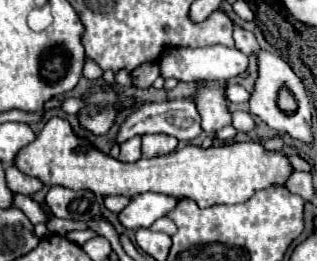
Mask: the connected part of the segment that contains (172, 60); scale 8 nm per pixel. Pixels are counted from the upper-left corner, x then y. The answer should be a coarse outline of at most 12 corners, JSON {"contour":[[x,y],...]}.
{"contour":[[222,45],[172,49],[164,79],[230,81],[250,59]]}

